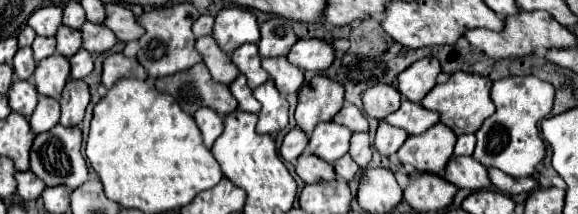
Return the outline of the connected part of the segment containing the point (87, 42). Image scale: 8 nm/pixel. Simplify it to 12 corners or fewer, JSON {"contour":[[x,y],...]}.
{"contour":[[84,22],[82,48],[102,54],[116,44],[114,32]]}

